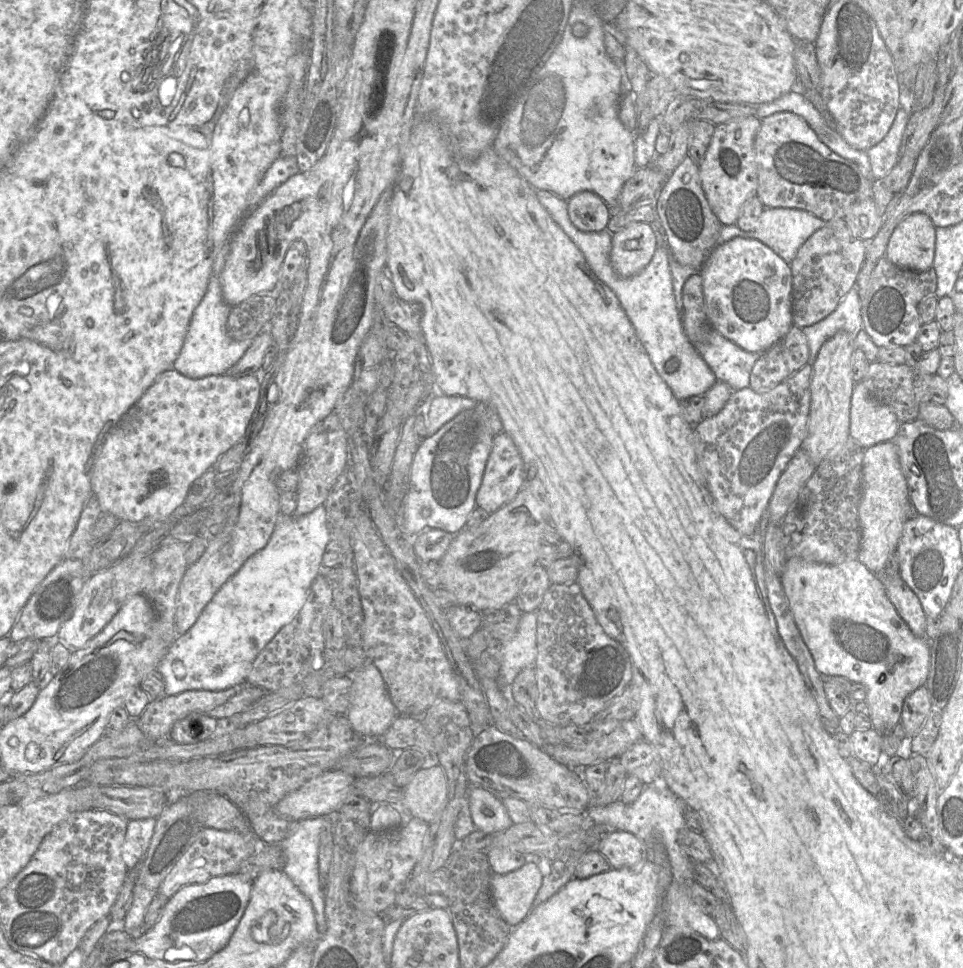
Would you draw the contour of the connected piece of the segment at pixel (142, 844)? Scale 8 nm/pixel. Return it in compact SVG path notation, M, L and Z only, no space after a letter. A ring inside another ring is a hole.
M155 818L127 821L121 856L128 870L136 867L142 860L149 846L155 825Z

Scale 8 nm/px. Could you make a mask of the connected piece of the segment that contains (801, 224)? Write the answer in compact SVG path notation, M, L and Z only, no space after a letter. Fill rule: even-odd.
M765 208L759 217L757 227L753 231L745 232L735 225L722 225L718 244L725 243L734 237L754 239L762 242L780 256L786 263L791 264L798 249L817 230L823 227L833 229L846 228L844 218L835 218L824 221L813 214L799 209L792 208Z

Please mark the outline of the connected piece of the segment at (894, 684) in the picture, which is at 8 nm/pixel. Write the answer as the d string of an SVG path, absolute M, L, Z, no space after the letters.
M790 558L781 580L817 671L863 684L872 728L881 735L890 733L900 722L905 698L925 685L930 660L927 638L913 634L887 597L880 578L858 559L829 565Z

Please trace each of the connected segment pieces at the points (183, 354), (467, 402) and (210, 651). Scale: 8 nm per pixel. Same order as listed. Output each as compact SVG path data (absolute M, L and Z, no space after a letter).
M212 272L206 293L193 312L181 349L172 363L173 369L177 370L184 376L193 379L211 375L223 375L243 357L247 349L251 346L253 340L236 341L228 336L226 325L230 309L231 307L229 307L223 299L219 278L217 278Z
M444 394L435 397L428 409L427 418L424 419L428 437L434 435L459 413L467 409L473 409L480 402L482 401L473 398Z
M320 505L301 517L281 514L268 544L248 558L239 571L217 591L195 624L172 643L156 666L164 678L165 695L176 695L189 690L222 691L245 682L259 653L303 607L311 584L320 572L322 557L329 541L323 506Z

